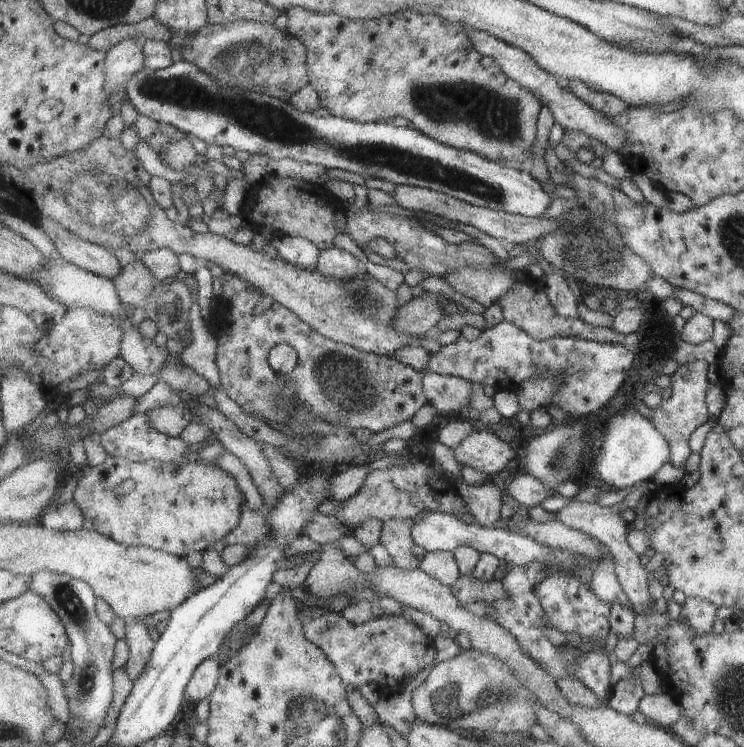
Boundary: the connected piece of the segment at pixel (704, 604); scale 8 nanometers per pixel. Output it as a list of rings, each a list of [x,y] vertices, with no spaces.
[[[687,598],[681,606],[679,619],[693,630],[693,633],[705,635],[711,632],[716,620],[716,607],[701,598]]]

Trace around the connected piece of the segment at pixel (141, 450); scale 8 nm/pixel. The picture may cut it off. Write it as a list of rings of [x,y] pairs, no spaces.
[[[148,412],[133,416],[120,426],[107,430],[100,440],[110,456],[128,458],[132,462],[159,460],[176,463],[178,460],[185,460],[184,454],[187,453],[187,456],[190,454],[188,451],[190,445],[182,437],[171,437],[154,429],[151,426],[151,417]]]

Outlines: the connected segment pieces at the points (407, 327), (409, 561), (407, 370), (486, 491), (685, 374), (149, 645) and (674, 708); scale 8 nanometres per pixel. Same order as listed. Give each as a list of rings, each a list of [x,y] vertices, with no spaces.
[[[424,293],[414,297],[407,305],[402,306],[395,320],[395,327],[400,332],[411,335],[426,335],[436,332],[436,326],[442,322],[449,300],[442,293]]]
[[[394,519],[385,522],[381,544],[385,546],[394,564],[409,571],[422,570],[421,560],[415,555],[417,542],[413,537],[416,519]]]
[[[227,271],[223,279],[223,293],[217,298],[220,316],[216,318],[220,320],[218,326],[222,330],[222,334],[217,337],[219,340],[217,361],[221,370],[221,386],[254,418],[268,420],[268,423],[273,425],[284,425],[293,416],[277,401],[281,394],[281,379],[284,374],[274,372],[268,363],[270,349],[284,343],[290,344],[299,353],[297,367],[284,376],[289,380],[288,400],[292,401],[292,404],[307,404],[309,411],[330,421],[333,425],[344,424],[353,429],[368,428],[376,433],[383,433],[412,420],[424,408],[424,404],[429,402],[423,383],[424,373],[416,371],[393,356],[369,353],[352,345],[333,341],[284,305],[274,304],[270,309],[256,315],[254,312],[256,305],[262,301],[258,296],[264,295],[264,292],[232,271]]]
[[[459,479],[456,486],[467,500],[472,514],[483,527],[496,527],[502,520],[502,508],[505,503],[505,491],[498,485],[488,482],[483,485],[471,485]]]
[[[691,361],[680,365],[671,376],[672,386],[664,393],[664,400],[658,409],[652,409],[654,418],[650,421],[662,436],[668,441],[670,447],[670,463],[676,468],[684,467],[692,450],[688,446],[690,434],[709,421],[710,415],[706,409],[706,391],[708,390],[709,364],[706,361]]]
[[[129,619],[126,623],[126,642],[130,648],[126,669],[136,682],[146,670],[157,642],[150,636],[148,627],[141,619]]]
[[[666,693],[645,694],[639,702],[639,711],[646,718],[650,718],[652,724],[671,731],[676,722],[680,720],[683,708],[678,701]]]

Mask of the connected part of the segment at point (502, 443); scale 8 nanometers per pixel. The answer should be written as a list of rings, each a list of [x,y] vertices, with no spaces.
[[[475,431],[454,450],[456,460],[464,467],[500,474],[510,462],[516,462],[518,452],[497,432]]]

